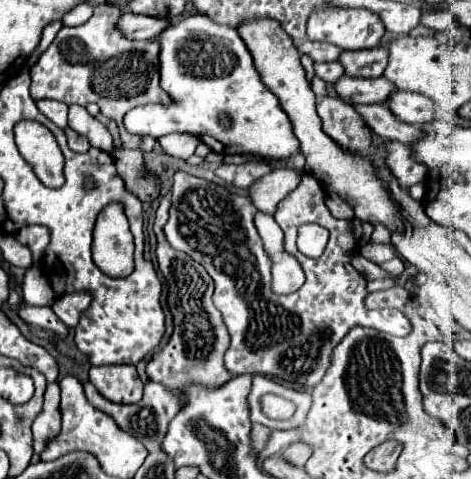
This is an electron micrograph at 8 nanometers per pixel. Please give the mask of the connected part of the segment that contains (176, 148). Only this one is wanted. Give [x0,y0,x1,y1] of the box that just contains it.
[160,135,200,161]

